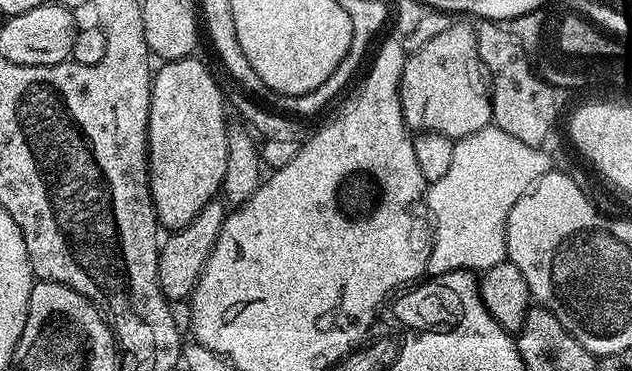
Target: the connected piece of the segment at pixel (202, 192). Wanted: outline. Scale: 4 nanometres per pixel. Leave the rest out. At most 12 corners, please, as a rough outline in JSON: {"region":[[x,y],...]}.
{"region":[[196,56],[152,75],[148,187],[181,230],[221,193],[224,94]]}

